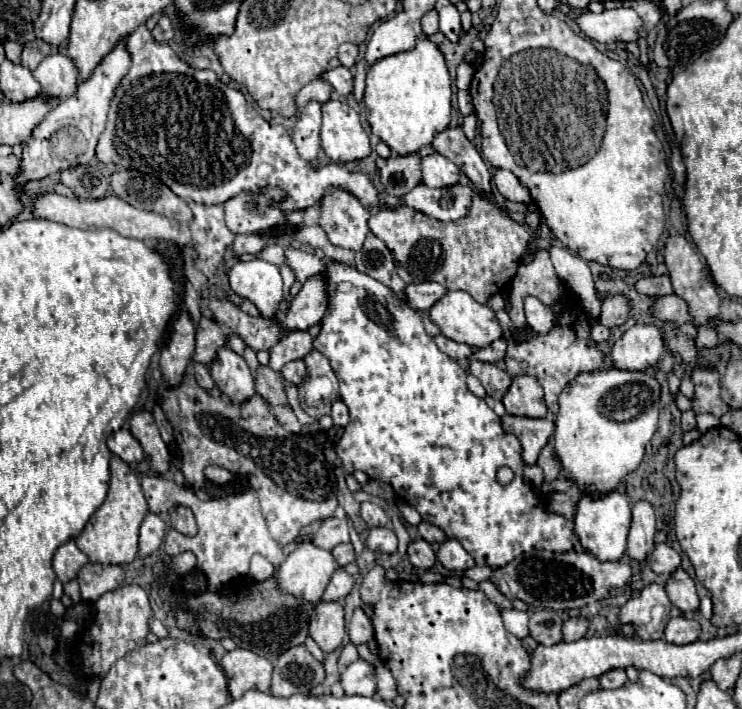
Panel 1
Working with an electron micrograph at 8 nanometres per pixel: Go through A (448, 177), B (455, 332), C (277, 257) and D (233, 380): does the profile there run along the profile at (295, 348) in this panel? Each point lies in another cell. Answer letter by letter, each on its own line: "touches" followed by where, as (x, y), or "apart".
A: apart
B: apart
C: apart
D: apart

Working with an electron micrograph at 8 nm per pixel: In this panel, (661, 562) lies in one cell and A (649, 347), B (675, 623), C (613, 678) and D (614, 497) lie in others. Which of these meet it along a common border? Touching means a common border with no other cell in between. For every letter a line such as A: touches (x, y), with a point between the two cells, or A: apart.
A: apart
B: apart
C: apart
D: apart

